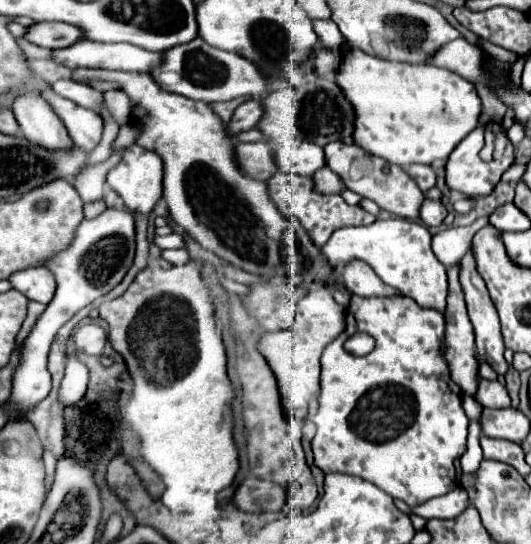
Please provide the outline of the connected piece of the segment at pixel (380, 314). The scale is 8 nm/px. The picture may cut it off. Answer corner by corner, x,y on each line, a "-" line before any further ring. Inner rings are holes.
351,295
349,307
345,311
345,329
343,333
325,347
323,355
321,355
321,395
319,395
319,413
313,417
313,423
317,425
317,435
313,437
313,455
315,455
315,463
317,467
321,467
325,473
329,471
341,471
341,473
349,473
349,475
357,475
361,479
369,479
371,483
377,483
377,487
381,487
383,491
389,491
391,497
403,499
409,507
421,505
431,497
439,497
445,495
449,491
453,491
457,487
457,467
455,461
461,457
461,453
465,451
465,443
467,443
467,427
469,427
469,419
461,407
461,387
451,379
449,375
449,365
443,359
445,357
445,315
441,311
429,309
419,305
415,299
405,297
405,295
393,295
393,297
359,297
359,295
-
355,331
365,331
375,339
375,349
365,355
365,357
355,357
351,353
347,353
343,349
343,343
349,335
353,335

